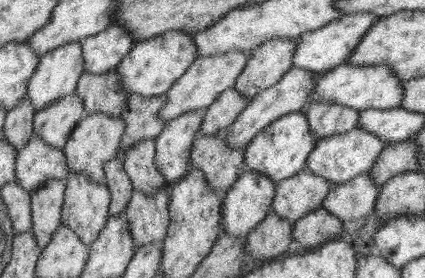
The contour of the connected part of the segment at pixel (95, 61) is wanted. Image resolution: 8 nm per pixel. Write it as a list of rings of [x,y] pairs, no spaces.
[[[113,23],[100,34],[90,36],[80,41],[82,55],[85,58],[85,72],[100,75],[115,69],[122,58],[126,57],[136,40],[133,32],[126,26]]]

